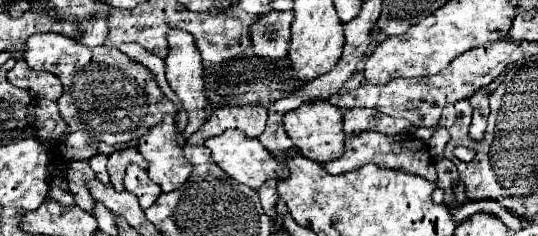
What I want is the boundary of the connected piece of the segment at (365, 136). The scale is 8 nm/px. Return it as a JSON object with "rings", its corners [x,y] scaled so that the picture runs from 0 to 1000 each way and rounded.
{"rings":[[[673,555],[662,572],[643,572],[639,597],[639,657],[628,674],[617,674],[610,691],[599,691],[599,708],[617,733],[617,742],[636,742],[647,725],[662,725],[669,708],[677,708],[680,691],[703,699],[703,708],[721,708],[732,725],[751,725],[762,742],[781,742],[796,767],[812,775],[812,733],[807,725],[807,674],[796,648],[796,614],[773,581],[766,581],[762,564],[747,564],[747,572],[714,572],[703,555]]]}

